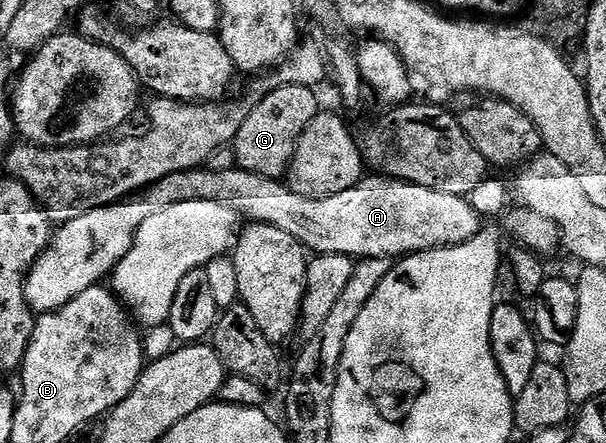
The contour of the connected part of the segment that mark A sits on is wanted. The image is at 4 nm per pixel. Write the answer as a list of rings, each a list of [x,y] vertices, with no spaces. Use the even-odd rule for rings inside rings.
[[[235,165],[223,169],[197,169],[170,173],[170,177],[162,177],[139,197],[129,198],[119,205],[96,207],[85,215],[71,219],[69,223],[57,226],[52,240],[48,242],[48,248],[40,254],[36,264],[28,271],[28,281],[24,284],[28,304],[36,313],[56,311],[62,305],[74,301],[78,293],[86,293],[86,289],[103,284],[116,270],[122,257],[130,253],[142,221],[146,221],[146,217],[154,217],[158,209],[166,209],[170,205],[182,205],[182,201],[201,199],[230,205],[247,220],[269,223],[285,233],[290,233],[290,237],[294,237],[294,241],[298,241],[309,253],[316,255],[338,253],[348,255],[354,261],[392,259],[416,255],[420,251],[433,251],[435,247],[462,245],[482,230],[481,216],[465,197],[454,197],[454,193],[438,193],[422,185],[405,183],[403,179],[368,178],[361,178],[356,186],[342,189],[342,193],[334,193],[330,197],[302,197],[294,193],[294,189],[289,187],[287,182],[270,177],[258,177],[258,173],[241,171]]]

